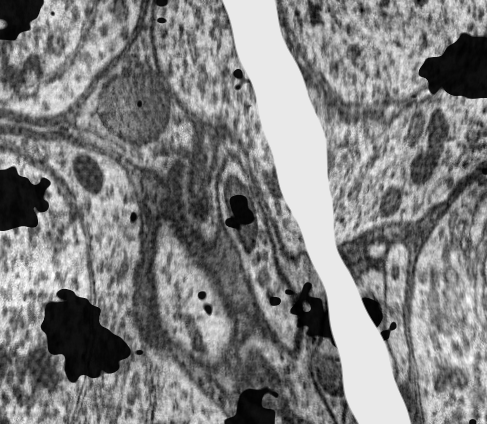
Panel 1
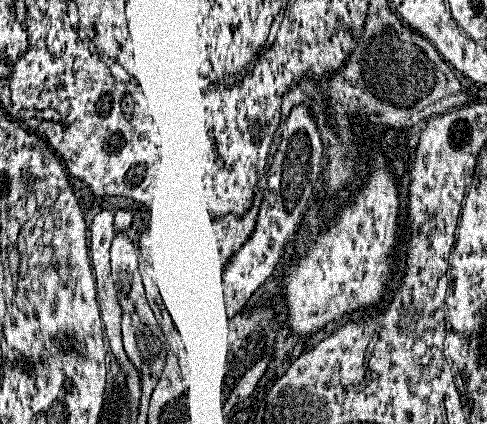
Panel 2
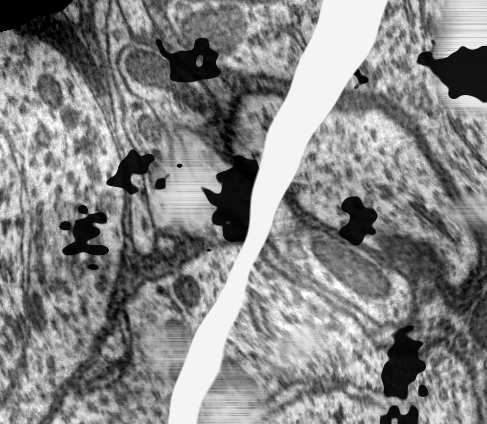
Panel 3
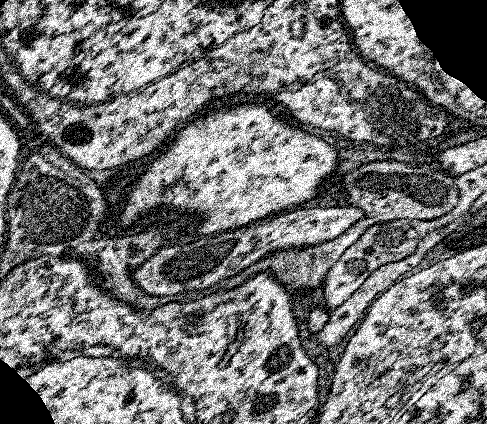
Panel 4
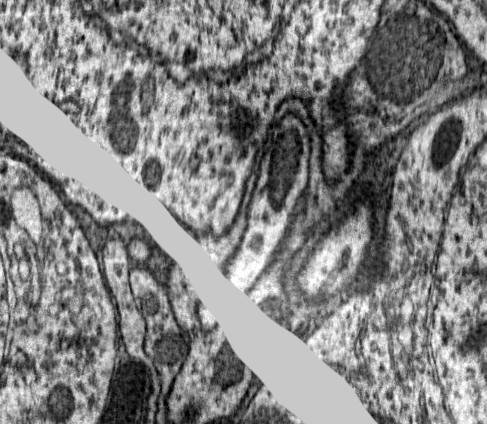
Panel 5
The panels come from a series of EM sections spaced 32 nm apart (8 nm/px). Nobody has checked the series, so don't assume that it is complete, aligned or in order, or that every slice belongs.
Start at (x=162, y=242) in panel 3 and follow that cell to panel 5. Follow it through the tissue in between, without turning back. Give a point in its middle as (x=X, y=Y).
(x=139, y=250)

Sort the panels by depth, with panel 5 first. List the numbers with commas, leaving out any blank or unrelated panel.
5, 1, 2, 4, 3

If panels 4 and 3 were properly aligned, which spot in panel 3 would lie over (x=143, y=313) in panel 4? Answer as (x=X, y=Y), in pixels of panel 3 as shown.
(x=370, y=338)

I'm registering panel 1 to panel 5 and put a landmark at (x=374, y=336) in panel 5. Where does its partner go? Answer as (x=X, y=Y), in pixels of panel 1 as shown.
(x=138, y=383)

